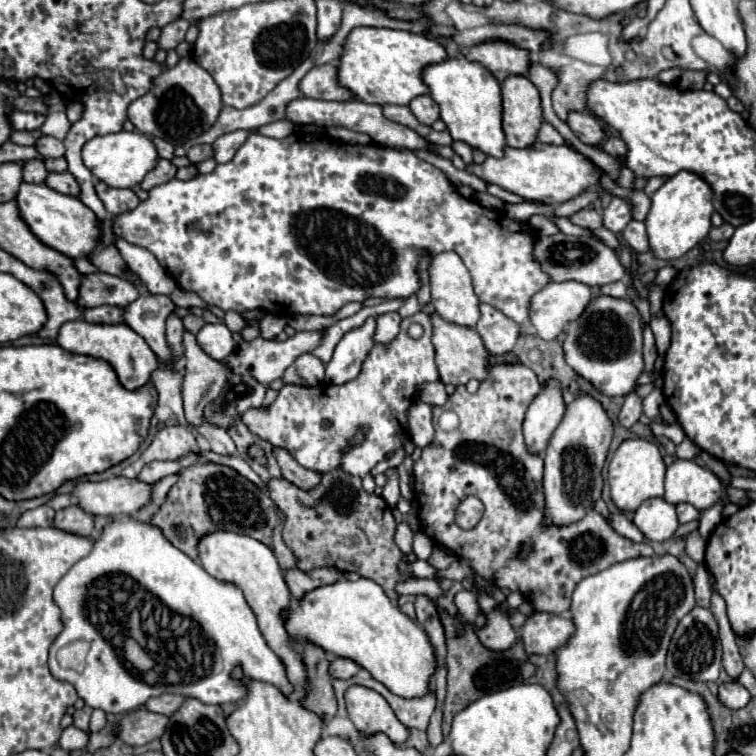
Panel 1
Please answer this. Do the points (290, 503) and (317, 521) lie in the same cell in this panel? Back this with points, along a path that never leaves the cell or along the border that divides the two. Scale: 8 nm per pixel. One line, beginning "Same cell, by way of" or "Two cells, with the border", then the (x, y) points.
Same cell, by way of (294, 522)

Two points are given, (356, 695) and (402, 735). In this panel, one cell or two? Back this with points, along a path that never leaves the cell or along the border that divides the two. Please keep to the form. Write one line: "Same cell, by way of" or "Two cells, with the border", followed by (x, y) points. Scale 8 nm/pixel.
Same cell, by way of (374, 715), (395, 725)

